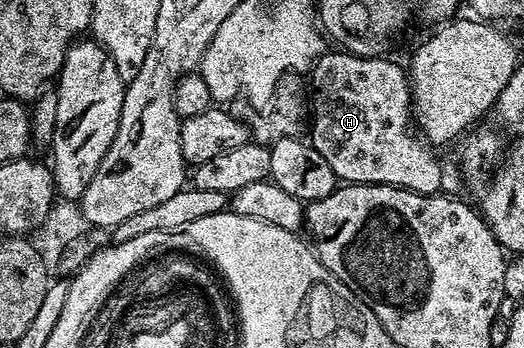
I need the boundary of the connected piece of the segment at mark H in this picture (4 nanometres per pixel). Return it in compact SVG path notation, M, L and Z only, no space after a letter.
M329 50L318 57L307 80L311 89L313 148L323 154L327 166L331 166L338 181L345 184L392 184L394 188L406 188L424 196L440 193L441 164L433 153L436 151L415 131L408 71L381 56L354 56L344 50L333 51L337 52Z

